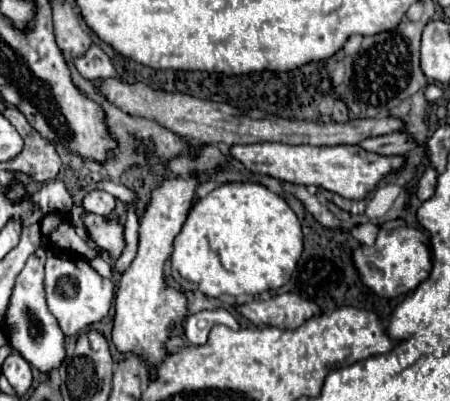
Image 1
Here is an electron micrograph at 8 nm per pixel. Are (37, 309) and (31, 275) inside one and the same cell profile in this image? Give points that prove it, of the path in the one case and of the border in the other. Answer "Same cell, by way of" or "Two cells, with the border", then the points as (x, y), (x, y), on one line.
Same cell, by way of (32, 291)

